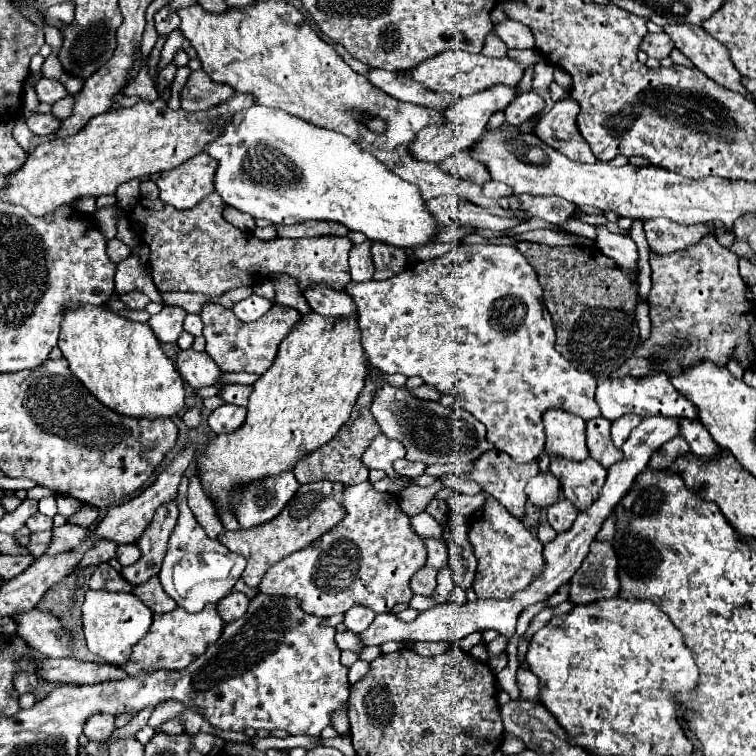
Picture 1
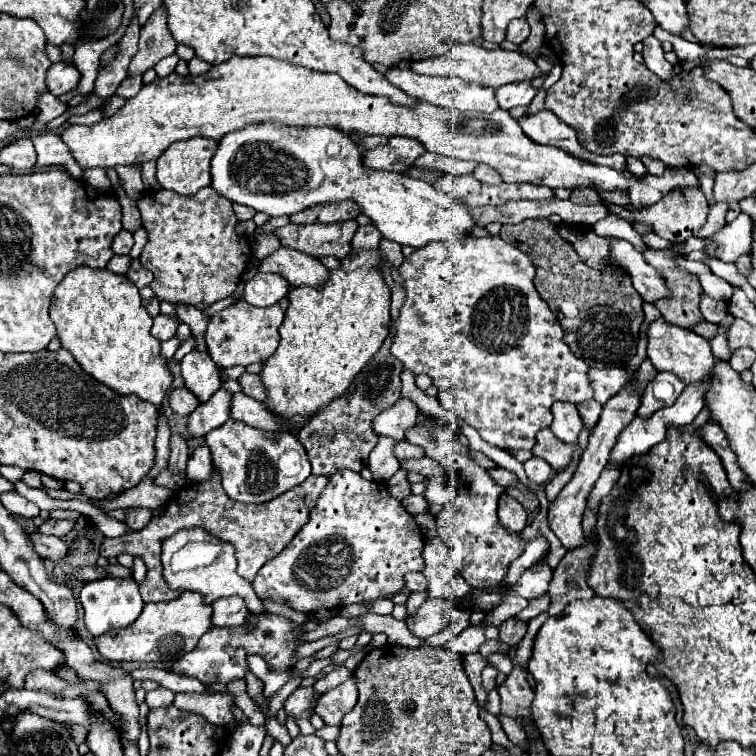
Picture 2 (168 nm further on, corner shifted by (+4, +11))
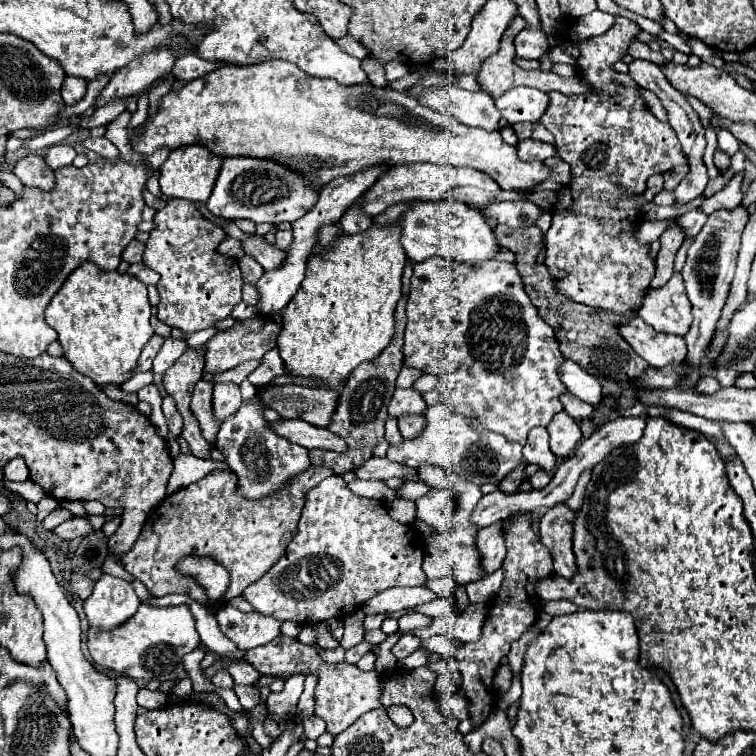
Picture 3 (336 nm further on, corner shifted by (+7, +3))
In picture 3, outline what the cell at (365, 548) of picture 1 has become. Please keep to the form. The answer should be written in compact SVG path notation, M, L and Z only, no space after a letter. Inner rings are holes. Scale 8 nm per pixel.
M334 474L320 482L306 494L306 506L298 522L298 534L288 544L286 554L272 566L258 582L250 584L242 596L254 606L256 612L276 620L294 620L310 626L328 618L344 618L358 610L372 596L394 586L424 586L426 574L422 570L424 538L406 524L390 518L386 502L362 498L350 492L342 476Z

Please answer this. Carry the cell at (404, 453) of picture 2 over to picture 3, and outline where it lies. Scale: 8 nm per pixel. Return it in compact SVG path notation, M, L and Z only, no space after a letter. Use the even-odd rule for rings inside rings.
M440 402L434 406L428 406L424 416L426 420L426 428L420 434L420 438L416 440L404 440L400 446L388 448L388 458L400 464L406 464L410 468L418 471L418 466L422 462L430 462L430 464L444 464L446 470L464 474L466 478L474 478L476 474L484 476L486 482L494 482L498 484L504 476L508 476L508 472L516 470L522 462L522 446L514 444L510 440L506 440L500 434L494 432L476 432L472 430L470 422L466 418L462 418L460 414L456 414L450 408L444 408Z

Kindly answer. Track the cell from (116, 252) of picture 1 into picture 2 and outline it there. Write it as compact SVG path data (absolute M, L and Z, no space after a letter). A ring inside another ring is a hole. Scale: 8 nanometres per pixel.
M121 230L113 240L113 252L115 254L129 254L133 248L133 234L129 230Z

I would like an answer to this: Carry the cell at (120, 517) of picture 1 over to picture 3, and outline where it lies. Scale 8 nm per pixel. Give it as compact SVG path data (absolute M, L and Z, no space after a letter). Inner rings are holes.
M214 384L214 404L212 404L214 420L224 422L240 408L240 404L242 404L240 388L236 384Z

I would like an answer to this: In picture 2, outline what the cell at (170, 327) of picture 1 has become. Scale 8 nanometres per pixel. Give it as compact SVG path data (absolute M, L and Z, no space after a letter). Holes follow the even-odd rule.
M159 314L159 316L155 318L155 322L153 322L151 334L153 334L159 342L165 342L165 340L169 340L169 338L175 336L177 326L179 326L177 320L173 320L173 318L165 316L165 314Z

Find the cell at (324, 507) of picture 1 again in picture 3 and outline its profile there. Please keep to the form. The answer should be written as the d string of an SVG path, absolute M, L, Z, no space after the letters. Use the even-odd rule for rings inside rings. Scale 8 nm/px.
M310 466L306 472L296 476L288 490L264 500L246 500L236 494L236 474L230 470L212 470L202 480L176 490L158 504L148 516L136 544L130 552L120 556L120 564L134 578L138 578L152 596L186 594L198 604L204 604L204 590L186 576L176 572L176 562L182 556L212 556L230 570L230 588L226 600L240 596L252 580L260 580L292 542L298 532L298 520L304 508L306 492L318 486L322 480L332 476L330 468Z

